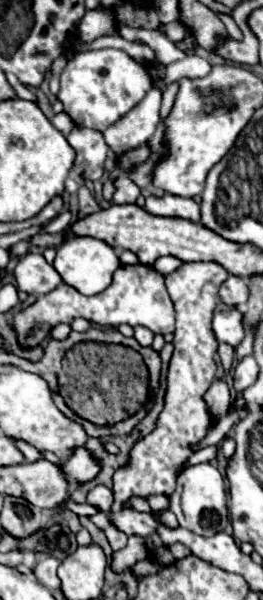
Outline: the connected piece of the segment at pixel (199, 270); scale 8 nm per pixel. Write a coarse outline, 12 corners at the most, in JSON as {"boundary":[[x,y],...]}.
{"boundary":[[186,262],[166,276],[174,356],[158,428],[114,474],[114,506],[170,496],[214,420],[210,320],[228,272]]}

